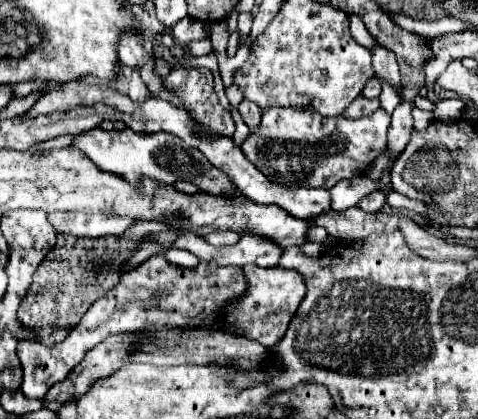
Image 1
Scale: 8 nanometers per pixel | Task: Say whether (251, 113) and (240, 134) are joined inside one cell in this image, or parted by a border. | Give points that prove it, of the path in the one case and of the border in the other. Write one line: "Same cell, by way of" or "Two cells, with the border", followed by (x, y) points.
Two cells, with the border (237, 109), (239, 110), (239, 113), (241, 113), (243, 121), (245, 121), (245, 123), (249, 126), (251, 132)

